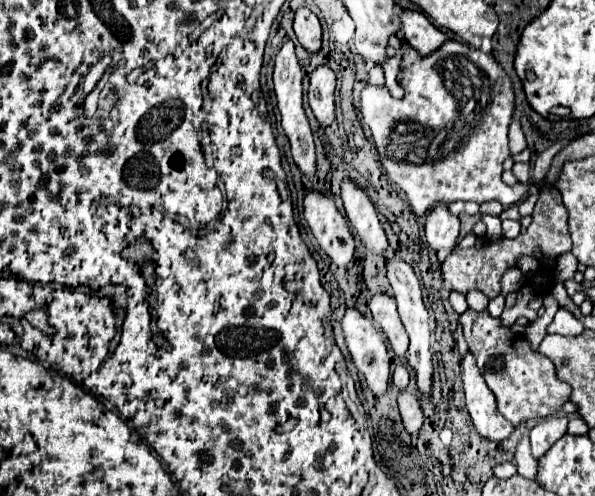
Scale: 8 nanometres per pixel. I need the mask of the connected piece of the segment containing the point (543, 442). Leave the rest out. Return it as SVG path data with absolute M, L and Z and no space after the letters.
M548 416L542 422L538 422L532 430L530 430L530 444L532 444L532 456L540 458L544 456L544 452L556 442L560 440L560 436L566 434L566 424L568 418L566 416Z

